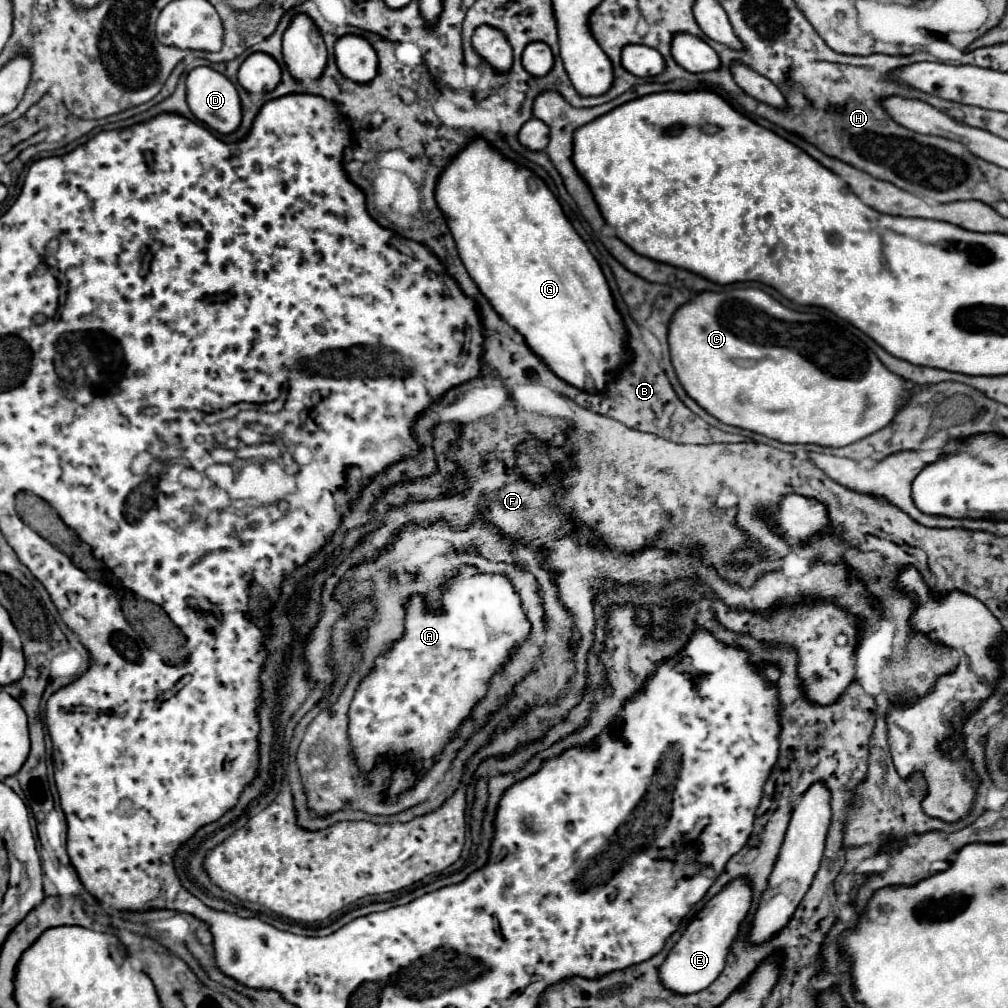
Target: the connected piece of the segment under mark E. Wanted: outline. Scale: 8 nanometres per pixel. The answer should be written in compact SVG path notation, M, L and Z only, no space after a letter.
M743 878L733 880L725 890L713 896L705 904L705 908L695 916L695 920L685 928L675 946L669 950L665 962L659 968L661 986L681 996L705 990L721 974L729 948L737 938L739 924L747 916L749 906L751 906L751 888Z

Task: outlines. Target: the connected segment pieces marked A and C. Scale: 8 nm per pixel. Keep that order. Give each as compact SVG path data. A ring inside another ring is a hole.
M463 566L455 578L445 580L441 590L441 610L433 610L425 596L411 596L407 600L405 632L393 646L381 652L369 674L361 680L347 712L347 736L355 764L363 774L371 772L379 762L391 762L391 778L383 802L397 802L397 798L413 788L433 762L441 756L445 744L457 738L461 722L471 718L473 706L487 692L487 682L493 674L503 670L513 650L531 634L521 598L513 584L503 574L477 572L475 566Z
M735 288L729 292L701 292L695 300L691 300L689 304L681 306L675 312L671 326L669 326L669 350L671 350L671 362L677 372L679 382L683 384L685 392L701 408L705 408L711 416L715 416L723 424L739 426L739 428L763 434L767 438L785 442L785 444L819 444L819 446L833 446L833 448L853 444L853 442L885 428L893 420L893 416L901 408L905 408L905 404L909 402L909 396L911 396L911 392L905 388L905 380L901 376L889 372L877 360L877 356L859 338L855 338L849 330L845 330L843 326L839 326L833 320L827 320L819 314L795 312L791 308L785 308L781 302L777 302L775 298L771 298L769 294L765 294L759 288Z

